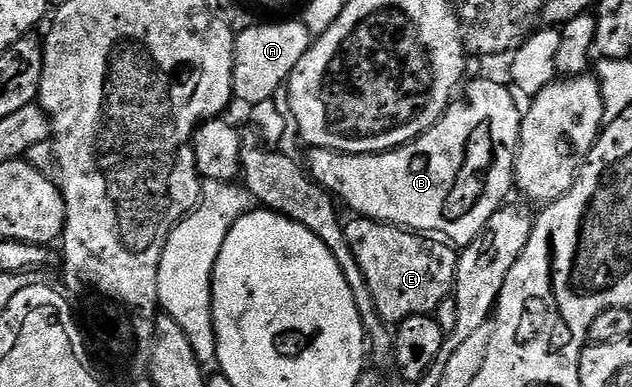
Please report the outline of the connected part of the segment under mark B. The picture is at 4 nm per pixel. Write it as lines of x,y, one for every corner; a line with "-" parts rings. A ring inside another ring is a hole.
491,78
469,82
467,91
466,86
462,91
463,98
462,94
456,97
435,124
415,141
381,154
342,154
339,150
315,148
305,158
306,169
344,207
355,210
351,212
356,215
416,232
430,232
459,248
469,245
486,230
489,220
508,201
507,193
513,190
515,153
523,123
521,106
515,103
513,90
511,95
509,87

